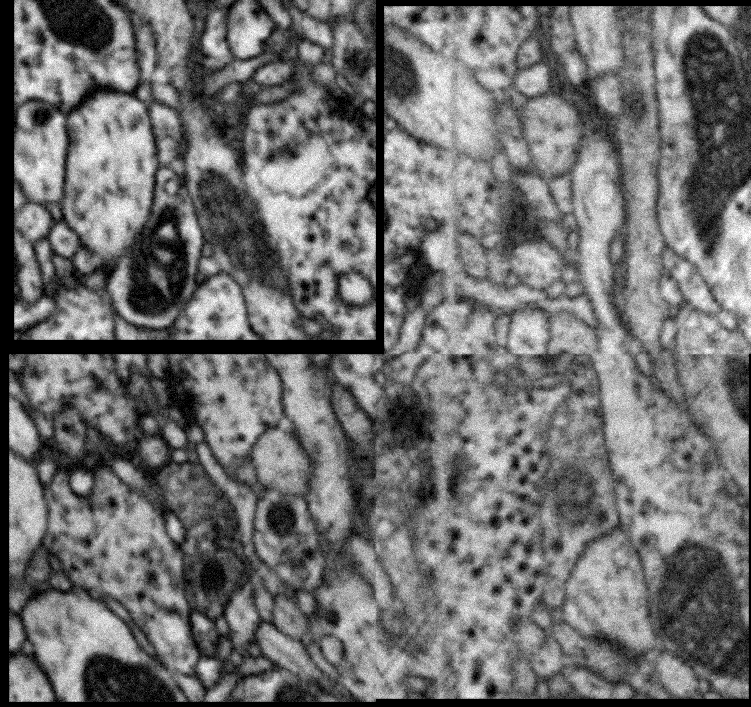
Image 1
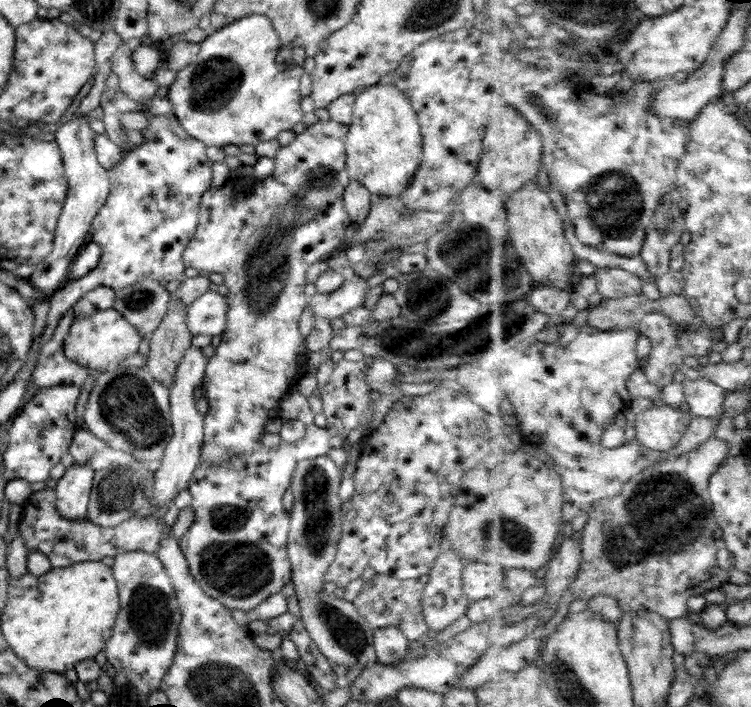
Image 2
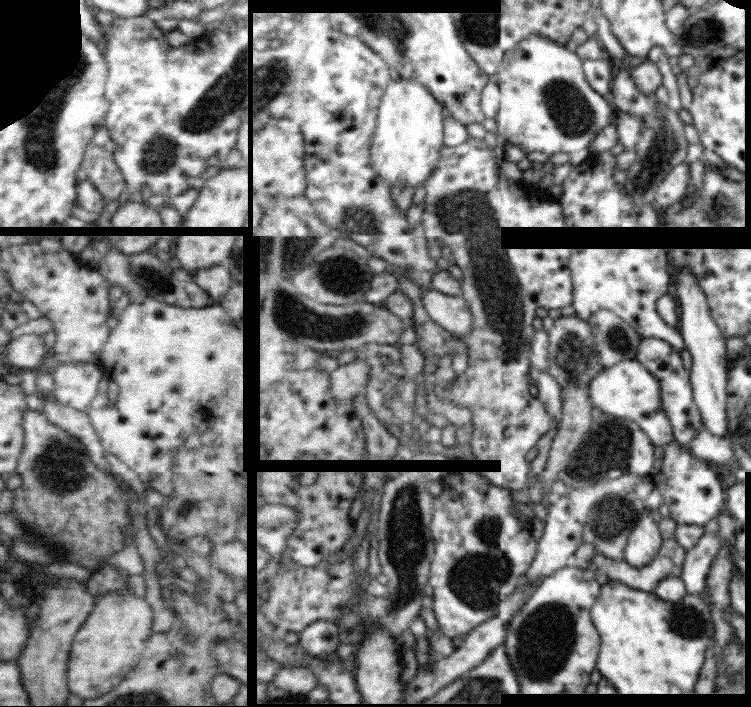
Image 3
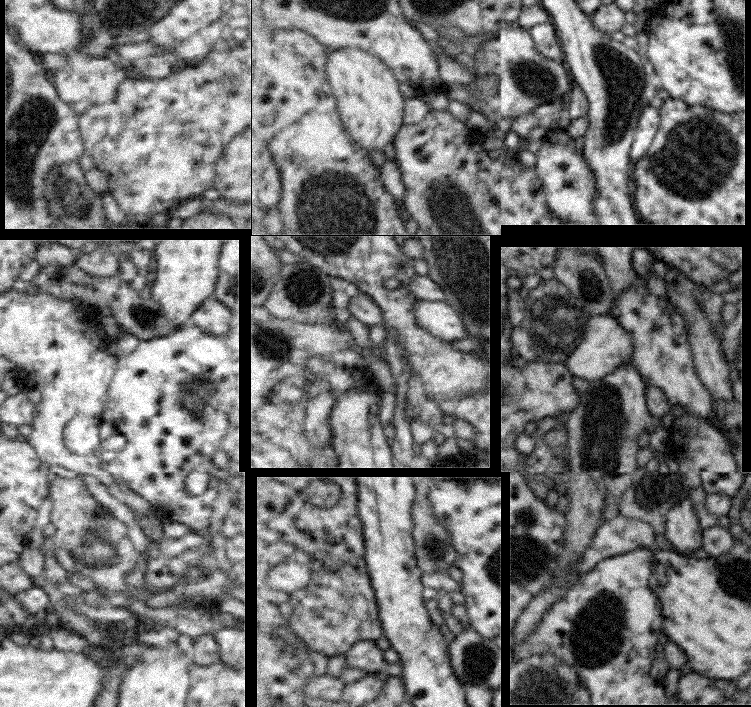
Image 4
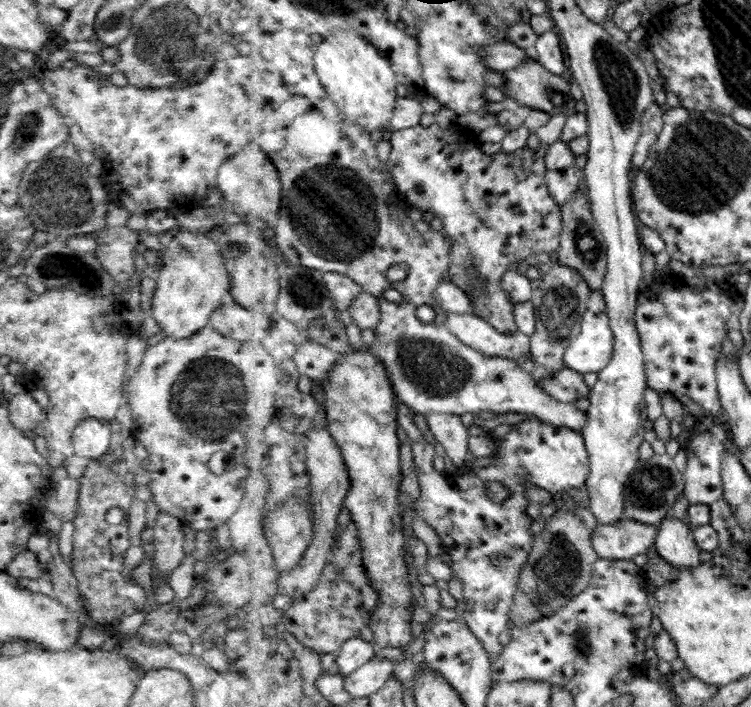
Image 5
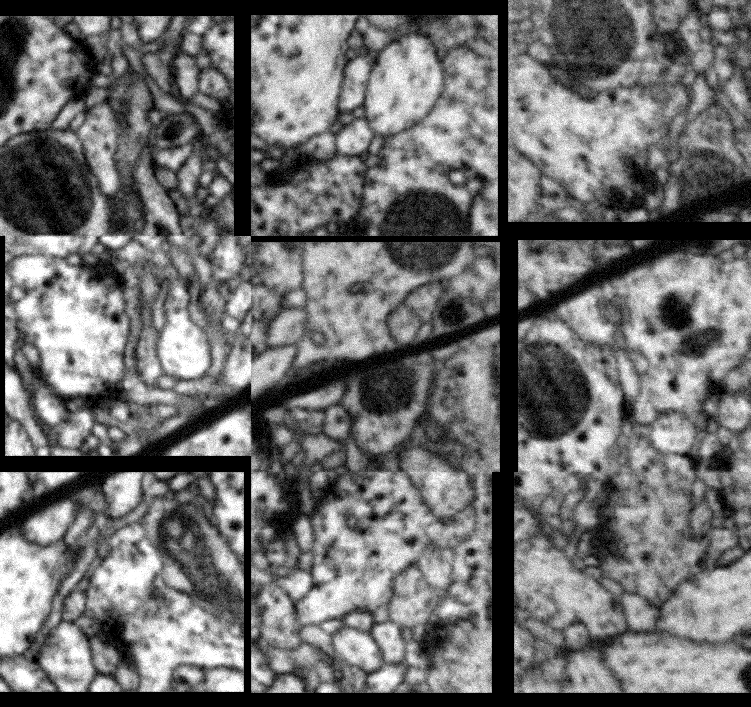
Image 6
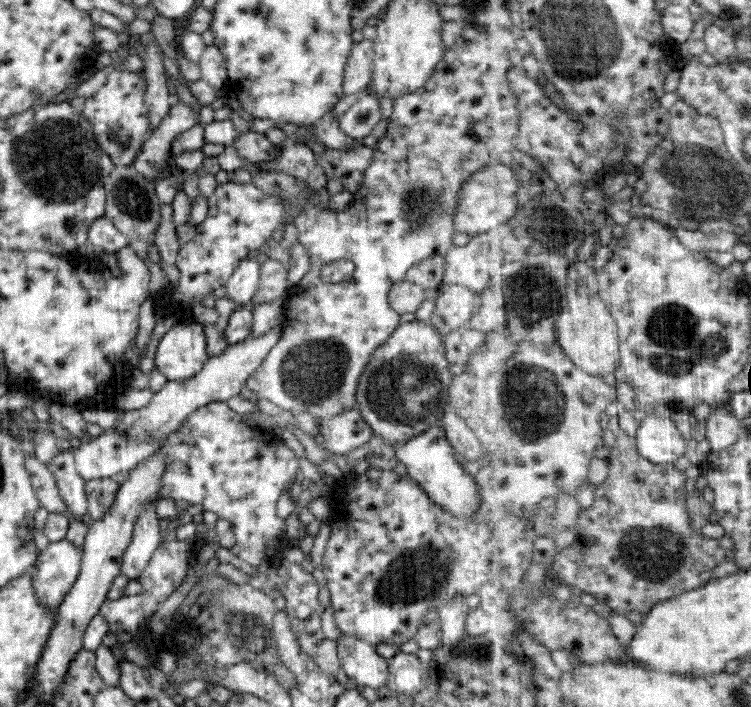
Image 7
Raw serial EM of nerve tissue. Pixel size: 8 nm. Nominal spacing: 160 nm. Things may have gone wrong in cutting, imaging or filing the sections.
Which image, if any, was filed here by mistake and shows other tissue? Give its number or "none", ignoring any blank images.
1

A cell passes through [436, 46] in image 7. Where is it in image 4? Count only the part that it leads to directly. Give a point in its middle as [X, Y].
[372, 108]

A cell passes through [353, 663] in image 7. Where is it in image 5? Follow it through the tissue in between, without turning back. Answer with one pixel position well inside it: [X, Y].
[363, 683]

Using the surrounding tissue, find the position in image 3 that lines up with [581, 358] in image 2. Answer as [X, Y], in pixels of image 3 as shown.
[162, 326]

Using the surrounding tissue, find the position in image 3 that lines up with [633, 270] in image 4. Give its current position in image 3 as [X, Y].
[654, 315]

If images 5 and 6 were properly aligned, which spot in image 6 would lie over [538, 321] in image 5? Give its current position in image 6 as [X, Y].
[225, 321]

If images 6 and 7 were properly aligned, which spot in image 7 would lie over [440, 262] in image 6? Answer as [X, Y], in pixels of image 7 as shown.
[435, 245]

